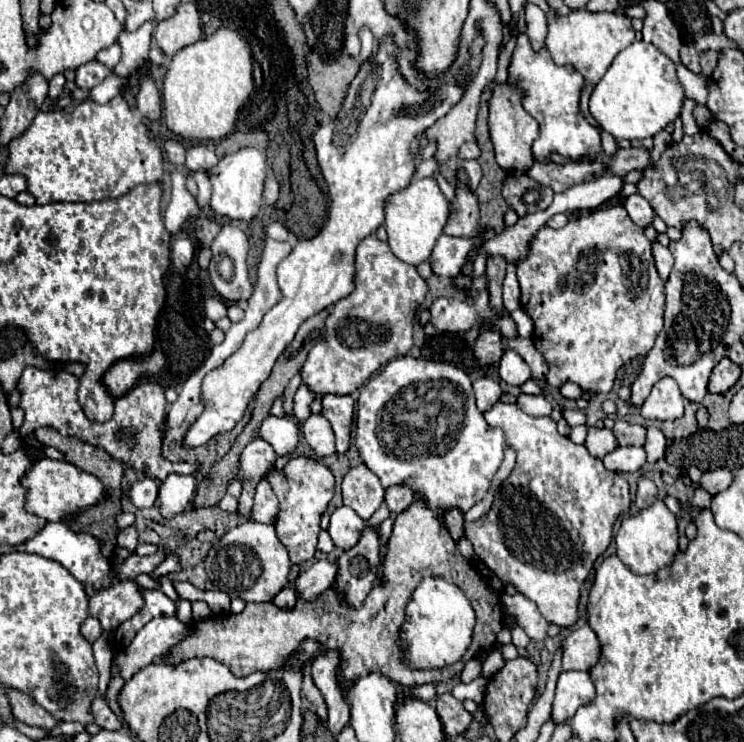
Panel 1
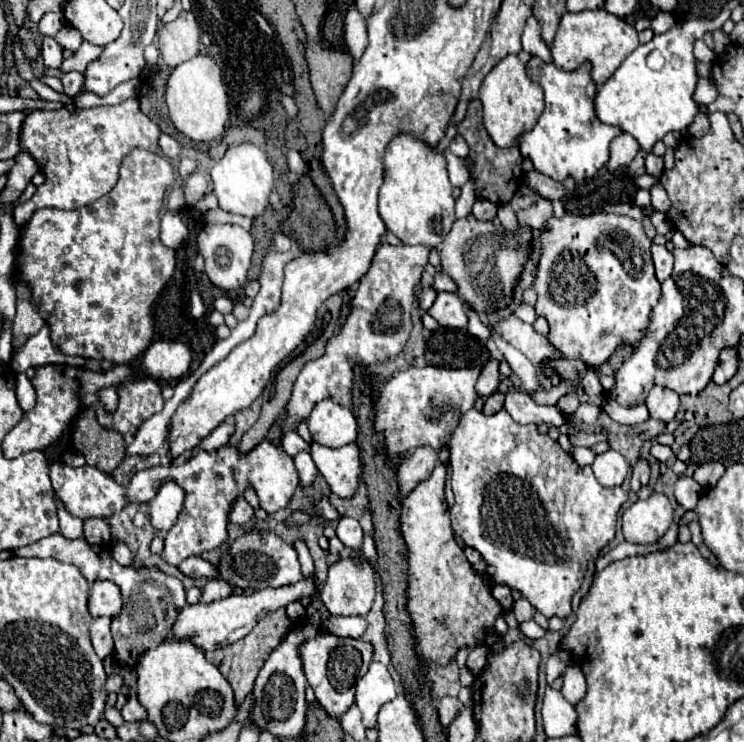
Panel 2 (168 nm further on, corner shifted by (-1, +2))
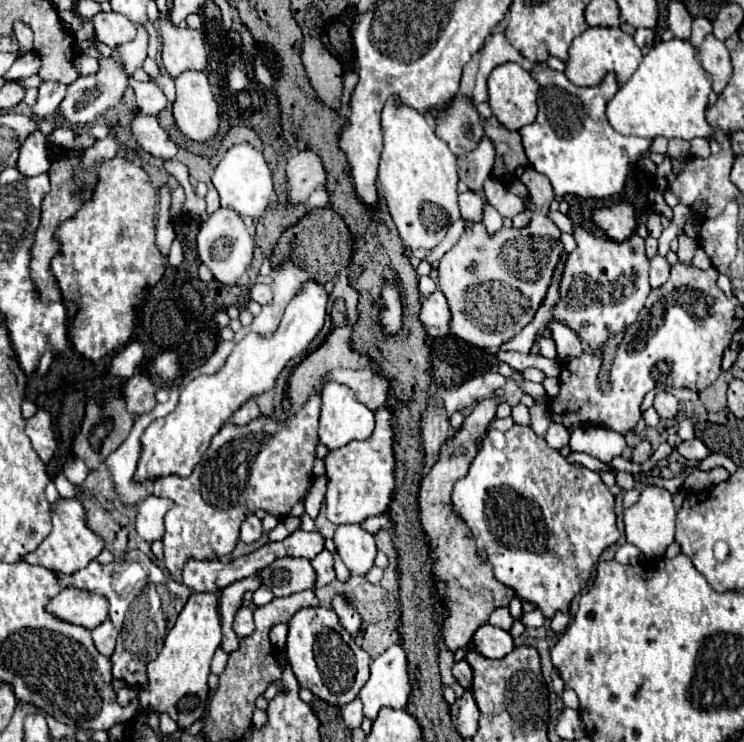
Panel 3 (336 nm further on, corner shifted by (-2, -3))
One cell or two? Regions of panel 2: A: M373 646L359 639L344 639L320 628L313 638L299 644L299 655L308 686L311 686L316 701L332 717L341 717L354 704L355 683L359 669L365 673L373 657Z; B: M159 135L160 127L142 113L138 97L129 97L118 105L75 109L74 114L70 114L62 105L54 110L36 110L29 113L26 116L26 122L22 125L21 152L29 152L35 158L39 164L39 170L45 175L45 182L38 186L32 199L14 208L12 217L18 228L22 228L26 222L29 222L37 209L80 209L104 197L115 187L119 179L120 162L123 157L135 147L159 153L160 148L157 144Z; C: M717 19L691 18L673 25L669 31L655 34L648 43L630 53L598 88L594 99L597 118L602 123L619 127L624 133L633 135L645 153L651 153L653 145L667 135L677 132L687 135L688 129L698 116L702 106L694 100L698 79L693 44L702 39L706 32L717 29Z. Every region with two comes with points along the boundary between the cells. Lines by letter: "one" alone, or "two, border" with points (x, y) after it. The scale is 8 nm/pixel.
A: one
B: one
C: one

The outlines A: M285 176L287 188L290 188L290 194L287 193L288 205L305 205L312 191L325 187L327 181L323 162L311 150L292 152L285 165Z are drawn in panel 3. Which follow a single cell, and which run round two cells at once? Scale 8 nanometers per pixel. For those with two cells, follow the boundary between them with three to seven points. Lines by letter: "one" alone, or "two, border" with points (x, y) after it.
A: one

